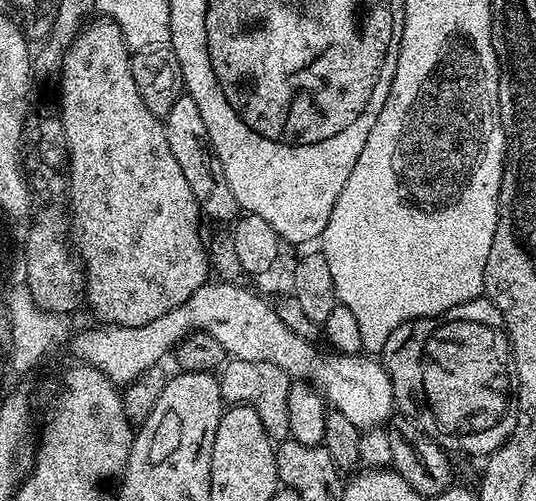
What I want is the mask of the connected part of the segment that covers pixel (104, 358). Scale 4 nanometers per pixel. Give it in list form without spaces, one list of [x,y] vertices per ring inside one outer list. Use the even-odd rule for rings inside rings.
[[[213,280],[211,283],[198,287],[186,303],[166,311],[158,319],[146,323],[142,327],[122,327],[112,325],[111,327],[100,327],[104,329],[88,329],[77,335],[72,341],[72,353],[77,362],[85,365],[92,365],[98,371],[102,371],[111,379],[113,385],[123,387],[142,371],[150,367],[161,364],[164,356],[171,354],[176,346],[188,336],[189,333],[199,333],[201,331],[214,335],[218,343],[222,343],[225,354],[232,359],[250,359],[251,361],[269,361],[274,363],[274,367],[282,367],[286,371],[289,379],[307,381],[319,390],[321,397],[332,409],[342,411],[350,423],[354,423],[361,431],[384,427],[391,422],[394,416],[394,406],[396,405],[396,395],[392,390],[392,380],[388,372],[384,370],[383,364],[375,356],[359,355],[355,357],[352,353],[323,353],[313,342],[302,339],[302,335],[294,335],[282,319],[278,319],[275,308],[271,304],[267,305],[256,293],[251,293],[248,289],[243,289],[242,284]]]

